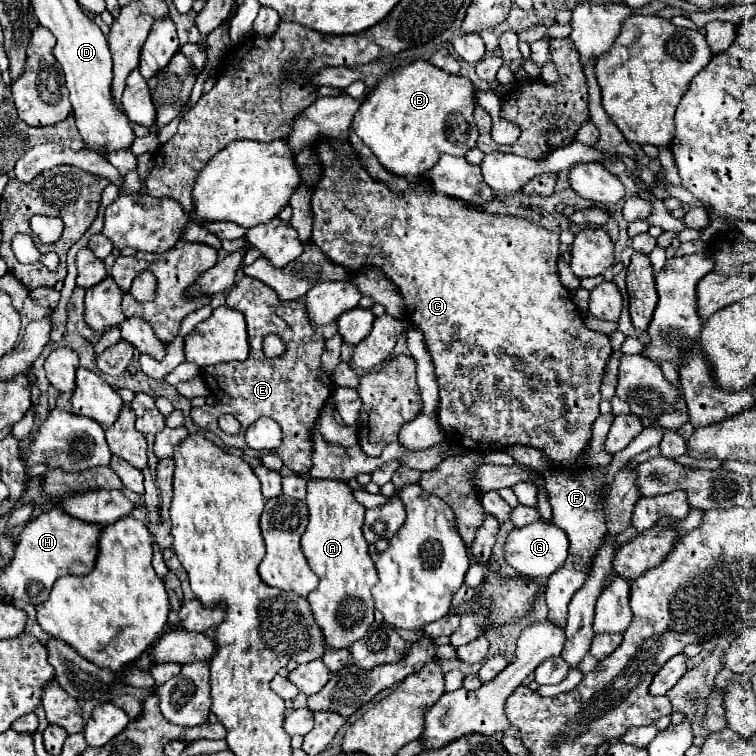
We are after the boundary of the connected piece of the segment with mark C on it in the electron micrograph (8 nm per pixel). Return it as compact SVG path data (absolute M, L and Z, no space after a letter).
M323 137L313 145L315 155L321 163L321 177L319 183L313 189L311 197L311 211L313 211L313 235L311 241L339 267L345 267L349 271L359 271L365 267L377 267L385 271L385 277L399 289L403 301L405 301L405 313L407 319L419 327L425 335L427 349L431 353L431 359L435 363L435 375L439 383L439 411L437 421L441 429L445 431L445 437L467 451L495 451L509 445L529 445L545 451L549 459L553 459L553 469L557 471L573 471L579 469L577 459L579 453L587 447L591 439L591 425L599 417L599 387L605 375L605 365L613 353L609 335L597 333L585 327L569 289L565 289L557 275L557 259L559 259L559 233L553 233L541 225L535 225L523 217L513 215L495 215L487 213L485 209L473 207L469 203L463 203L461 199L453 199L443 193L435 193L425 179L417 179L407 191L397 193L387 187L387 183L373 179L367 169L359 163L357 153L353 151L349 141L337 141Z

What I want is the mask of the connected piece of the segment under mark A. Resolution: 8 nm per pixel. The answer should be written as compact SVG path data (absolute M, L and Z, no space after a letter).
M307 479L305 505L309 509L309 523L301 537L301 549L311 571L319 577L319 585L307 601L323 629L327 647L351 647L373 623L371 587L377 583L377 571L363 537L367 509L355 499L349 483L341 479Z

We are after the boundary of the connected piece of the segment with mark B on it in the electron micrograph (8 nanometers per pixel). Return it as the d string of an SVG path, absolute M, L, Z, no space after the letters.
M417 59L381 75L357 109L353 129L385 169L403 177L421 177L427 169L437 165L443 153L463 157L475 147L475 103L475 85L471 79L451 75Z

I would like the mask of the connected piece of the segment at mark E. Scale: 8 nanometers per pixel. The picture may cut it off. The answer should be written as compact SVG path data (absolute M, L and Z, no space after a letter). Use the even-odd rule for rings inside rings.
M245 275L239 283L233 285L233 289L227 293L227 305L245 315L251 351L245 361L231 361L231 363L209 365L201 369L201 377L215 395L217 405L215 409L192 408L191 419L199 429L211 431L217 437L221 437L225 445L239 447L249 457L263 457L265 451L255 451L247 447L245 431L259 417L271 417L283 429L283 443L271 453L279 455L283 465L289 467L291 471L305 475L311 467L311 451L313 451L309 445L309 431L313 429L313 423L321 407L327 403L333 391L331 375L321 369L321 361L319 361L325 347L325 339L309 323L303 301L281 301L271 287L267 287L265 283L253 277ZM267 335L277 335L285 339L287 349L283 355L273 359L263 355L263 339ZM225 413L233 415L241 423L239 435L227 437L219 429L217 417Z

